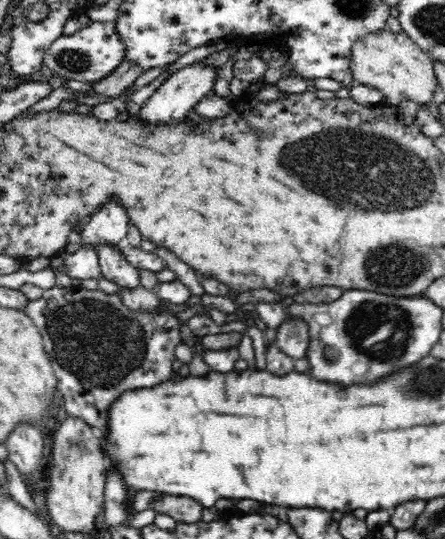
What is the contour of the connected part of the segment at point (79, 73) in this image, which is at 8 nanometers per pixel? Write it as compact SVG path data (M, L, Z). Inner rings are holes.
M95 21L75 34L59 36L43 55L42 65L52 71L55 77L65 81L75 80L91 84L111 75L124 62L125 54L125 44L115 30L115 21Z

